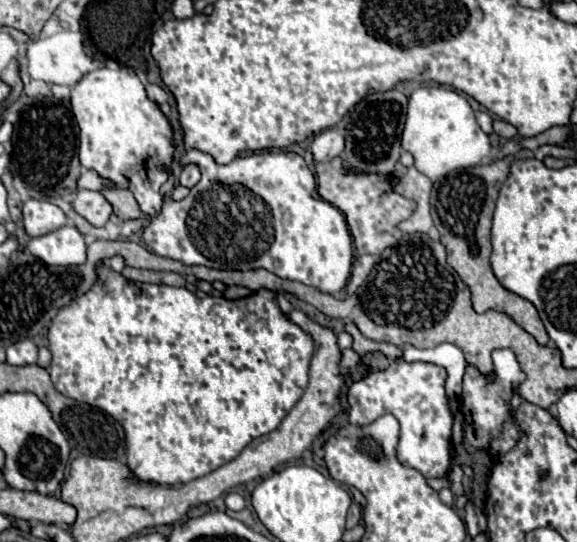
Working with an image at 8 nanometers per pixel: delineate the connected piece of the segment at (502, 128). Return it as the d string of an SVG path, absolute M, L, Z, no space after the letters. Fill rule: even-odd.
M494 120L494 132L506 140L512 140L516 138L516 128L508 122L502 122L502 120Z

